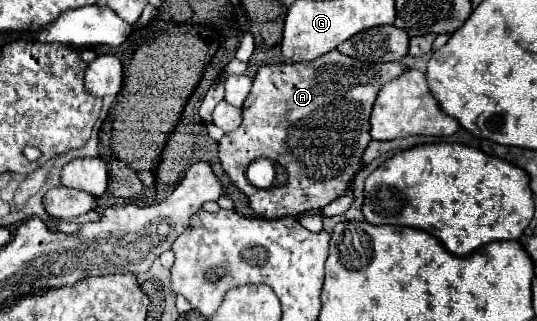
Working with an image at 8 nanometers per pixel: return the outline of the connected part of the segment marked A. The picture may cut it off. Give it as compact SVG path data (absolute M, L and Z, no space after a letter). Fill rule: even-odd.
M328 51L322 57L308 63L282 63L264 65L254 77L250 95L242 107L242 123L238 129L224 133L218 143L218 153L224 171L250 199L250 207L268 219L274 217L298 217L312 209L324 209L338 199L352 183L360 169L360 159L370 143L370 111L382 85L406 71L400 63L360 63L340 51ZM256 159L270 159L286 171L284 185L272 185L270 189L256 189L246 179L246 169Z

